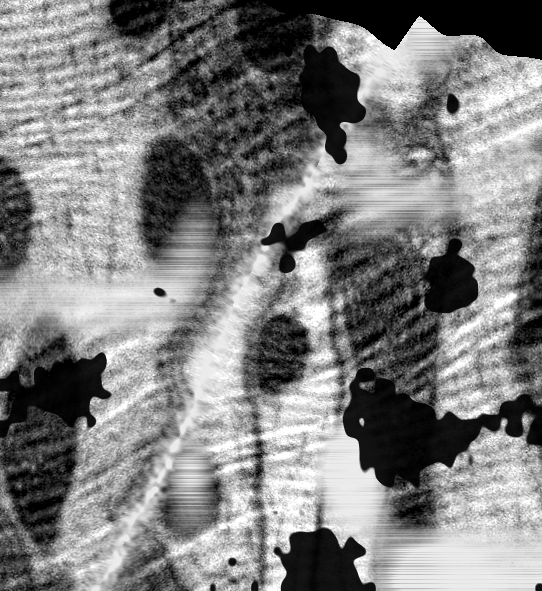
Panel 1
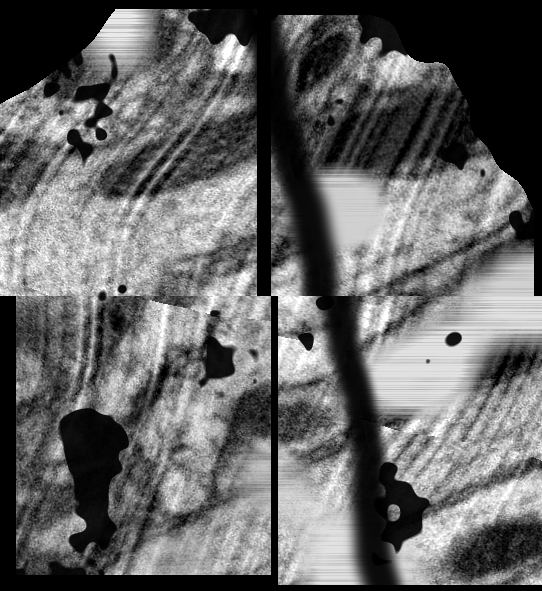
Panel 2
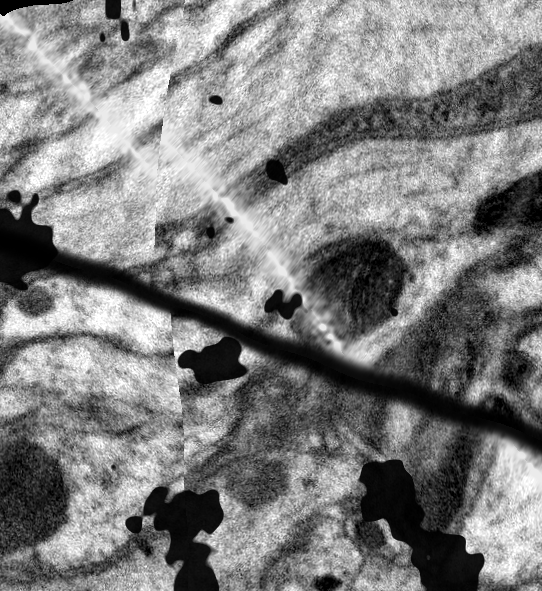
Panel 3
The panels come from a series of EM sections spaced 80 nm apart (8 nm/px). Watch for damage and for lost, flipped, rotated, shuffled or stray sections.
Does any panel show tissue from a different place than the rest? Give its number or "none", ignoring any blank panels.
none

